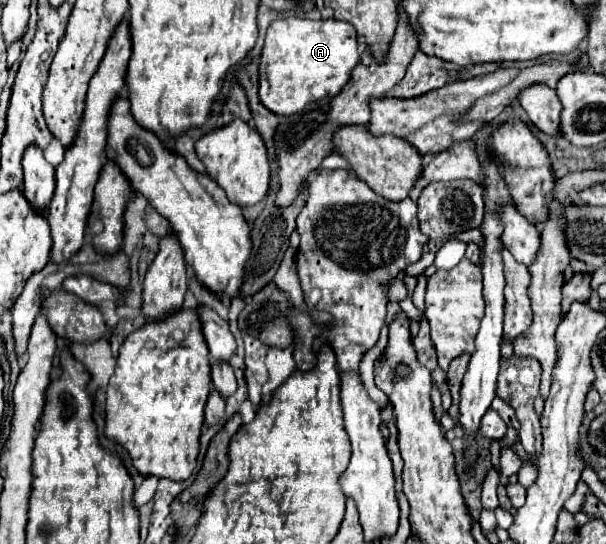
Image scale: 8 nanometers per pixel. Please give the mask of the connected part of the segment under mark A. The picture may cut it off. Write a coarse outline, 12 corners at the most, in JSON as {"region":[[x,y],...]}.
{"region":[[274,20],[260,100],[276,114],[332,98],[358,64],[340,20]]}

